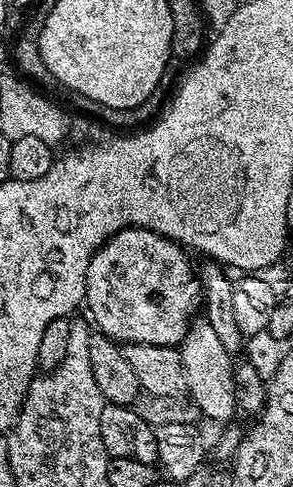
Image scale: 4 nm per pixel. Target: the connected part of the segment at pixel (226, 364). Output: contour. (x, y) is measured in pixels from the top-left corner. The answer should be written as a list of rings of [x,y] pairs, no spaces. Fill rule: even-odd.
[[[205,321],[195,322],[191,326],[190,332],[186,334],[185,339],[182,340],[180,350],[184,373],[186,374],[188,395],[194,398],[195,405],[208,418],[215,419],[216,422],[222,423],[221,425],[229,424],[233,420],[230,418],[236,415],[238,411],[236,397],[234,396],[234,368],[236,363],[228,353],[228,349],[224,349],[224,345],[220,345],[220,340],[216,338],[212,325],[208,325]]]

